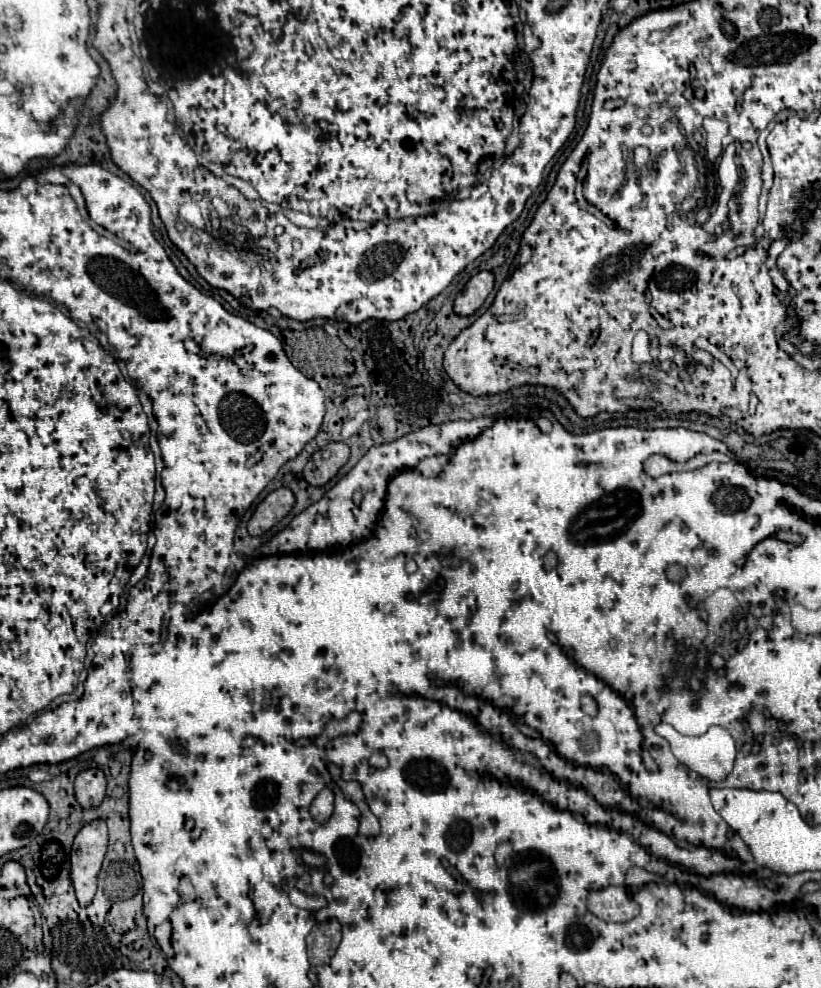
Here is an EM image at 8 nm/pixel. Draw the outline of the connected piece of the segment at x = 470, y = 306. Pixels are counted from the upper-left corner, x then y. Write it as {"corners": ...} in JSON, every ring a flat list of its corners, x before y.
{"corners":[[479,272,475,274,467,284,465,288,457,294,455,298,455,312,459,316,469,316,473,314,477,308,481,308,481,304,485,302,485,298,489,296,489,292,493,290,493,284,495,284,495,278,493,278,493,272]]}

